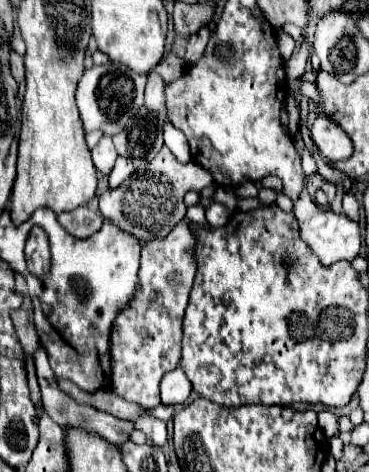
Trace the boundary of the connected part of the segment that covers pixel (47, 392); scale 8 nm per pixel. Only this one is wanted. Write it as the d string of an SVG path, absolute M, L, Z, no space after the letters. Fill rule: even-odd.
M39 349L35 353L35 369L37 369L37 379L39 379L39 385L41 385L41 393L43 393L43 407L45 411L49 413L49 417L61 425L61 427L79 427L79 429L85 429L87 433L95 433L99 437L103 437L105 441L109 441L111 445L121 445L121 441L127 441L129 439L129 433L133 431L133 423L125 421L125 419L119 419L119 417L113 417L105 411L97 411L95 407L87 405L87 403L77 403L71 395L67 395L59 383L57 383L57 377L53 377L53 371L49 367L49 361L45 357L45 351Z

